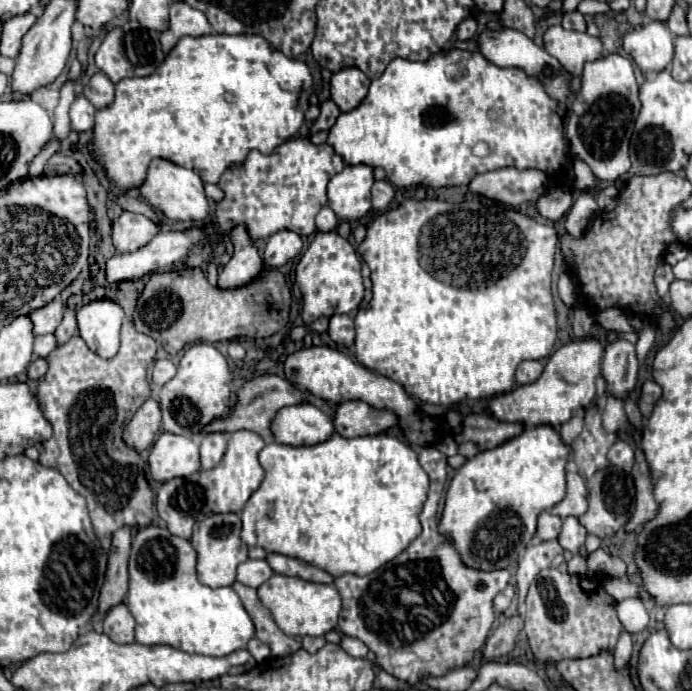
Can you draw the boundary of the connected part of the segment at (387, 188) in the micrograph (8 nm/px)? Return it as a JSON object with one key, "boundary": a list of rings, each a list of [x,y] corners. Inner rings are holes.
{"boundary":[[[383,180],[383,182],[375,182],[373,184],[371,196],[373,196],[373,208],[375,210],[385,210],[389,206],[389,202],[393,200],[395,190],[387,180]]]}

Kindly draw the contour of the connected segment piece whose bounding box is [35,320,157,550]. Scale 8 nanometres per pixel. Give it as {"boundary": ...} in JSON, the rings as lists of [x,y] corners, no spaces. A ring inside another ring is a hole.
{"boundary":[[[125,320],[121,348],[115,358],[103,360],[79,336],[73,336],[45,358],[49,370],[37,384],[35,398],[53,426],[53,436],[39,448],[39,462],[57,468],[87,498],[91,522],[103,550],[109,550],[115,530],[151,524],[153,494],[147,482],[147,462],[123,440],[123,432],[131,416],[151,396],[147,370],[155,362],[155,352],[157,342],[137,332],[131,320]]]}

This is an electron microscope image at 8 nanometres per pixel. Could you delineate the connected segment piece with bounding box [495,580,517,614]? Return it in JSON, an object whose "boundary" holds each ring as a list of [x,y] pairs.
{"boundary":[[[511,580],[511,584],[509,584],[503,592],[499,592],[499,594],[495,596],[495,610],[497,610],[499,614],[503,614],[503,612],[511,606],[511,602],[513,602],[513,598],[515,598],[515,592],[517,592],[517,586],[515,586],[515,582]]]}

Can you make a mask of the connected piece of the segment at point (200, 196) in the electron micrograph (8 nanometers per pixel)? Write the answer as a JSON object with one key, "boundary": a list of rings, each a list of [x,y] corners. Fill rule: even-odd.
{"boundary":[[[153,160],[147,172],[147,180],[141,186],[143,196],[149,200],[149,204],[163,212],[167,218],[171,220],[187,220],[187,222],[205,222],[209,218],[211,206],[209,200],[205,196],[205,188],[203,188],[203,180],[195,170],[187,170],[181,168],[169,160]]]}

